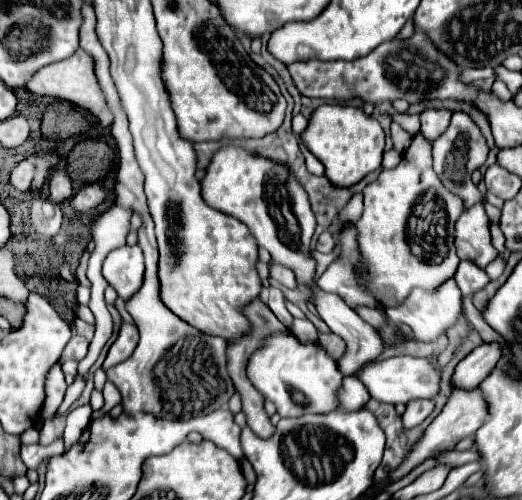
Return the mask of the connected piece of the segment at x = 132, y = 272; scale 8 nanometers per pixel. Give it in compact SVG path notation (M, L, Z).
M121 246L117 250L111 250L103 262L103 278L109 282L109 286L115 288L115 292L129 300L143 282L143 254L139 246Z

